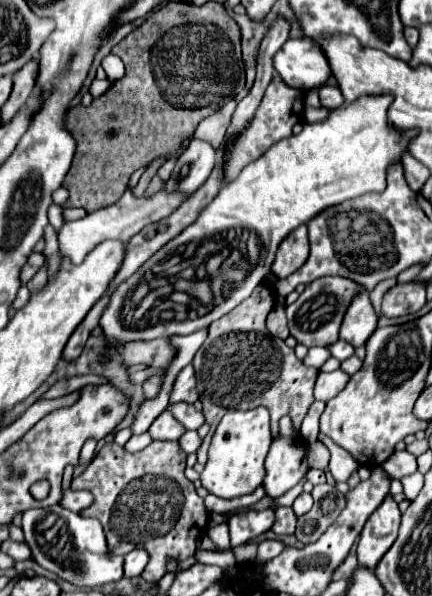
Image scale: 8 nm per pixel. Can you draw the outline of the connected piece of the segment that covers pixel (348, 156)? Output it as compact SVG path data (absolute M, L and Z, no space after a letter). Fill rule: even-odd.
M392 95L358 97L354 103L332 109L324 121L304 123L298 135L278 141L262 157L248 163L236 181L226 183L200 211L192 225L116 287L98 321L104 333L104 349L130 341L188 335L208 327L252 295L270 273L276 249L290 231L326 207L364 193L382 193L388 167L402 161L408 141L416 137L414 131L400 131L388 123L390 105ZM242 231L258 239L234 235ZM234 271L242 271L244 277L234 277ZM182 283L192 285L192 289L180 291L176 285Z

